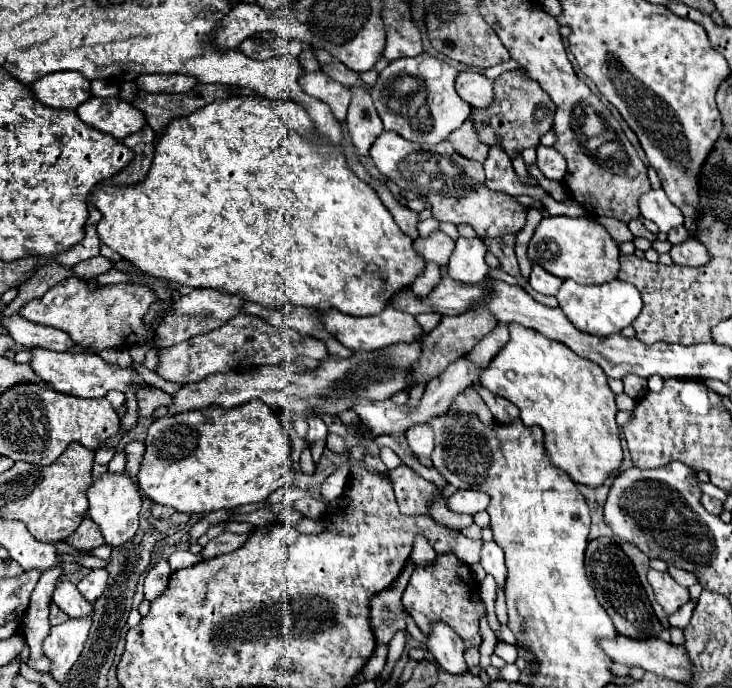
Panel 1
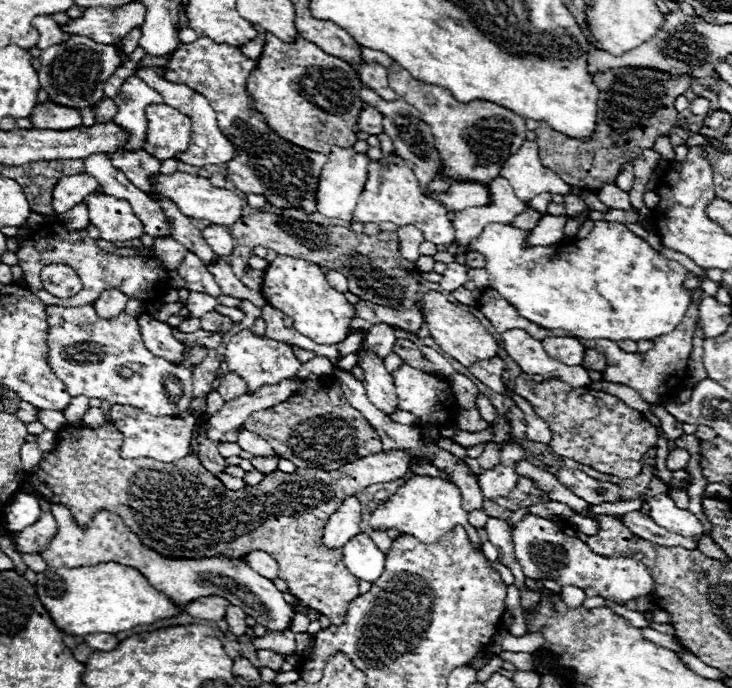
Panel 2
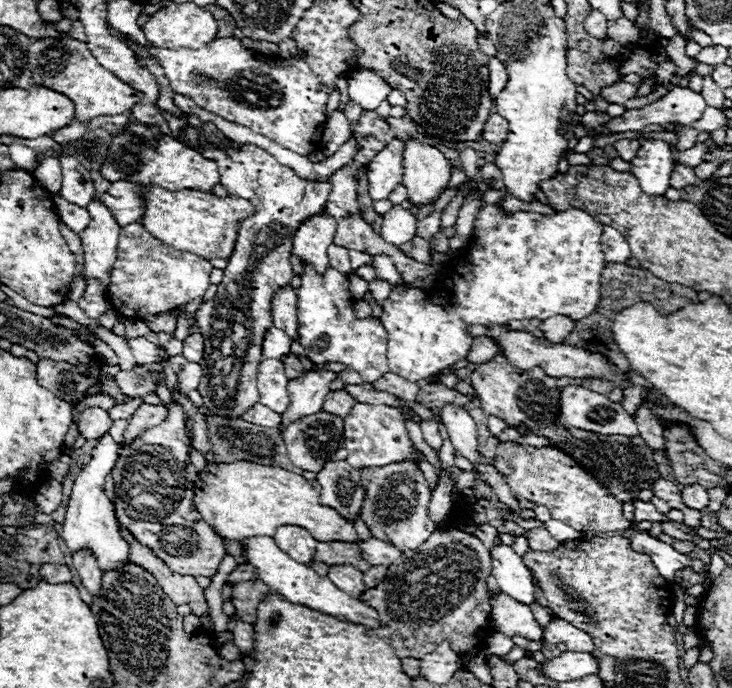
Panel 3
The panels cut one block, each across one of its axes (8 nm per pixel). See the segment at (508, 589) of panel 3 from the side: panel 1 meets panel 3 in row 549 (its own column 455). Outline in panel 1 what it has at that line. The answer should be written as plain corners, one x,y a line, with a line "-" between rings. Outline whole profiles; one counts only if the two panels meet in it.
458,490
448,498
448,508
452,512
464,512
464,514
476,514
488,506
490,498
488,494
480,490

